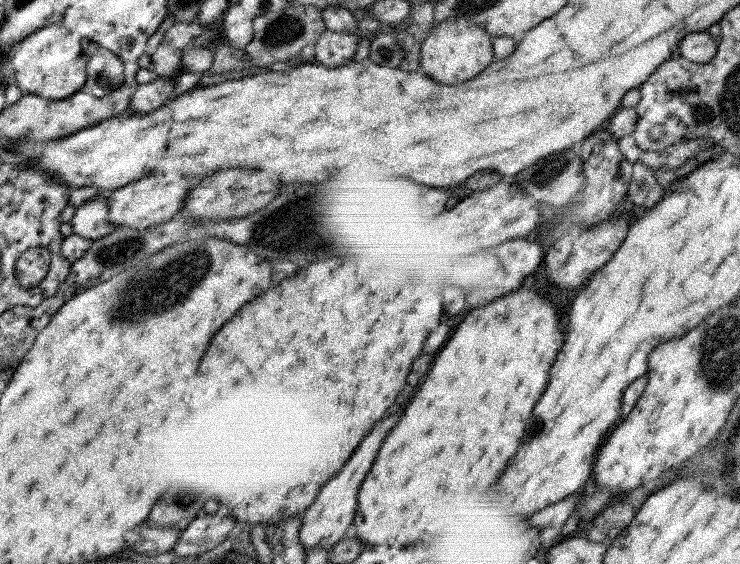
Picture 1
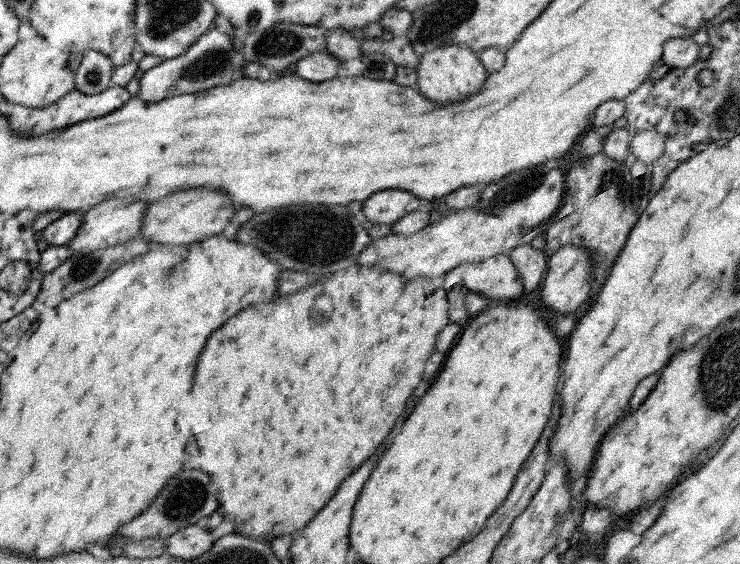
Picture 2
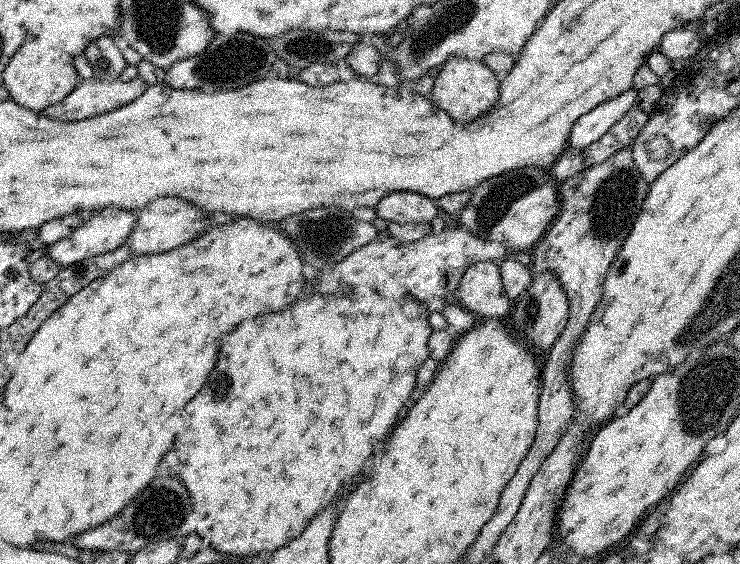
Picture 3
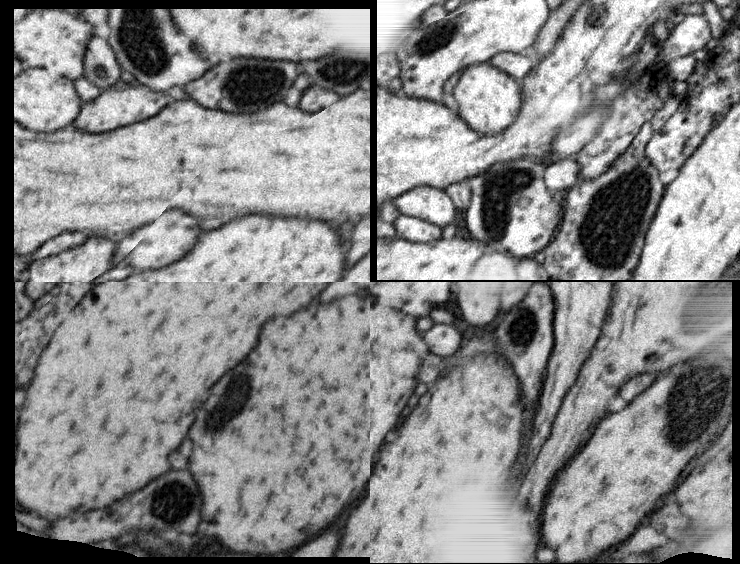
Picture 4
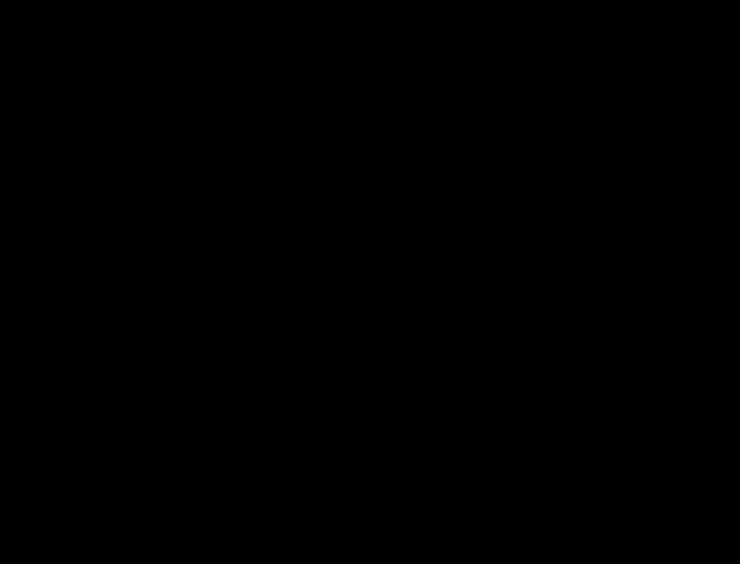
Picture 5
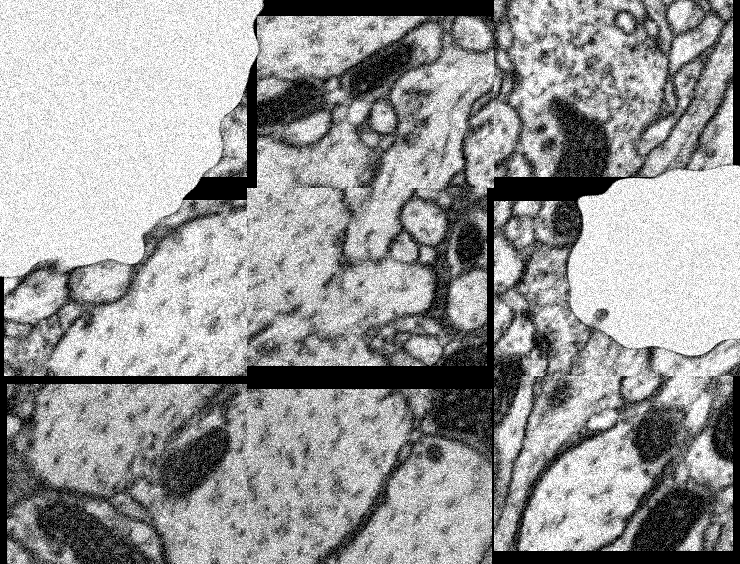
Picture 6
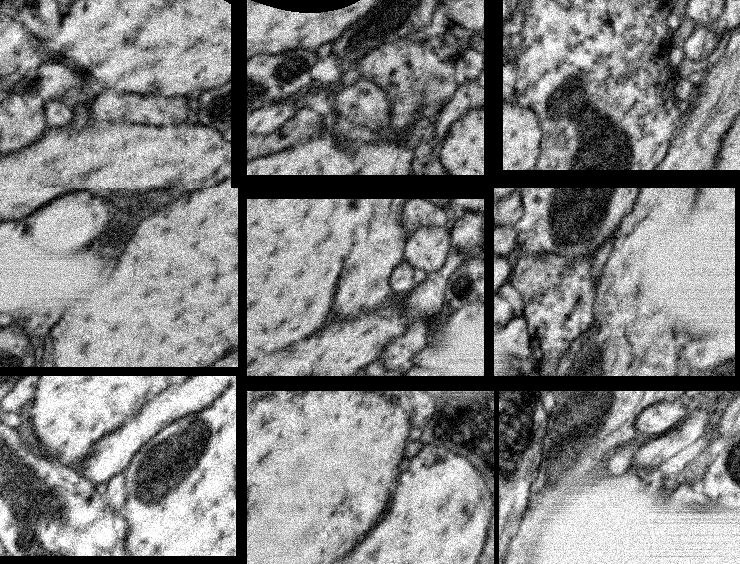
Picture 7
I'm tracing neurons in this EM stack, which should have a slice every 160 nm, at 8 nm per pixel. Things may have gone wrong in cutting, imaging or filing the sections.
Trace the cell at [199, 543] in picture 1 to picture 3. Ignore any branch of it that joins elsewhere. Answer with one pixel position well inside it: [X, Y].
[152, 559]

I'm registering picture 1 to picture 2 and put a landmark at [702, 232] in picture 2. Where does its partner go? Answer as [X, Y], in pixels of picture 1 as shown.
[692, 237]

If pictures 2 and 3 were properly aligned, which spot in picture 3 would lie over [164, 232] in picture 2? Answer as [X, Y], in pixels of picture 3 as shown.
[174, 227]

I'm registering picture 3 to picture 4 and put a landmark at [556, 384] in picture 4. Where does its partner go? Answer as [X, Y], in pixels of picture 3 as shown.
[556, 392]

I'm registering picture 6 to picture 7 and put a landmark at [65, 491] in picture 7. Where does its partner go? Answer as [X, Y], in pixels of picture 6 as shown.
[82, 507]

